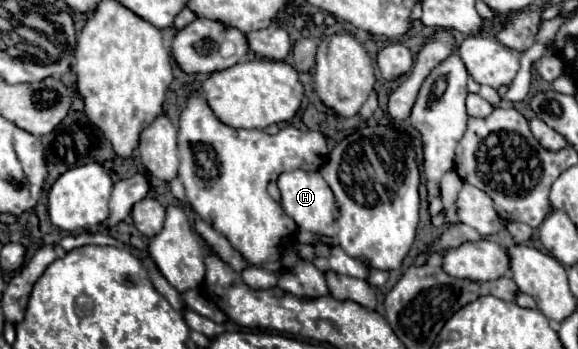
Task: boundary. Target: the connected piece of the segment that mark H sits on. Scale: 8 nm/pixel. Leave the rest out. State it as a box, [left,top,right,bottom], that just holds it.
[278,170,336,236]

